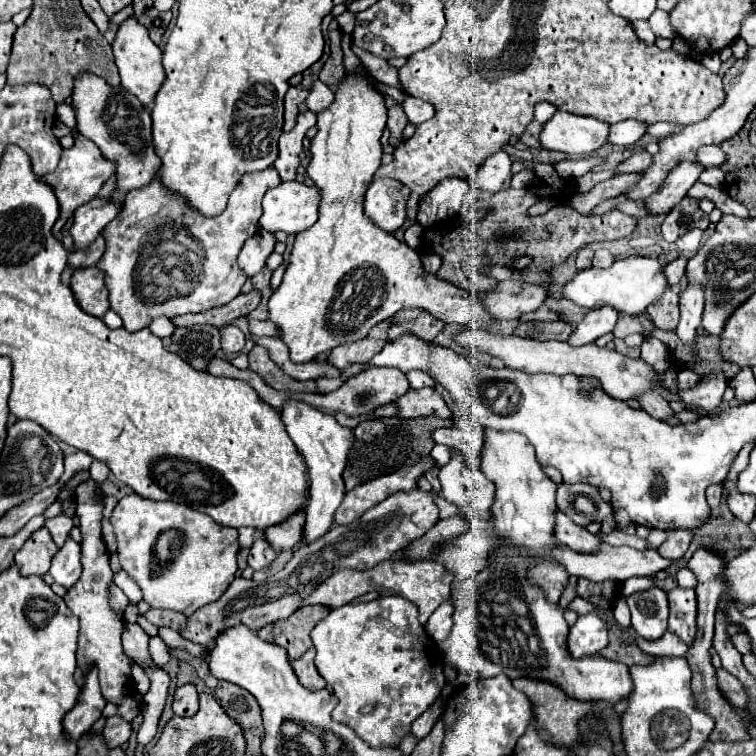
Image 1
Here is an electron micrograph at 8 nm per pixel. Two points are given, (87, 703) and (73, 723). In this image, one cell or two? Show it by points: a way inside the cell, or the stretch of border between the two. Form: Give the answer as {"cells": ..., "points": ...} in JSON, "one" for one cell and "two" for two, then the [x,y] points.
{"cells":"one","points":[[76,713]]}

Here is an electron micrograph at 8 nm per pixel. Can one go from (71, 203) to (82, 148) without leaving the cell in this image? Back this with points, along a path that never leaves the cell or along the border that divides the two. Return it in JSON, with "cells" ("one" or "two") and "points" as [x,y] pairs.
{"cells":"one","points":[[80,176]]}

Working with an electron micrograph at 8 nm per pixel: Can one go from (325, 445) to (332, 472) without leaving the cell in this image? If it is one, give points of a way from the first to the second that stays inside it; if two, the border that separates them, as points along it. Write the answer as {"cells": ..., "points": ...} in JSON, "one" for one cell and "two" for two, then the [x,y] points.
{"cells":"one","points":[[339,464]]}

